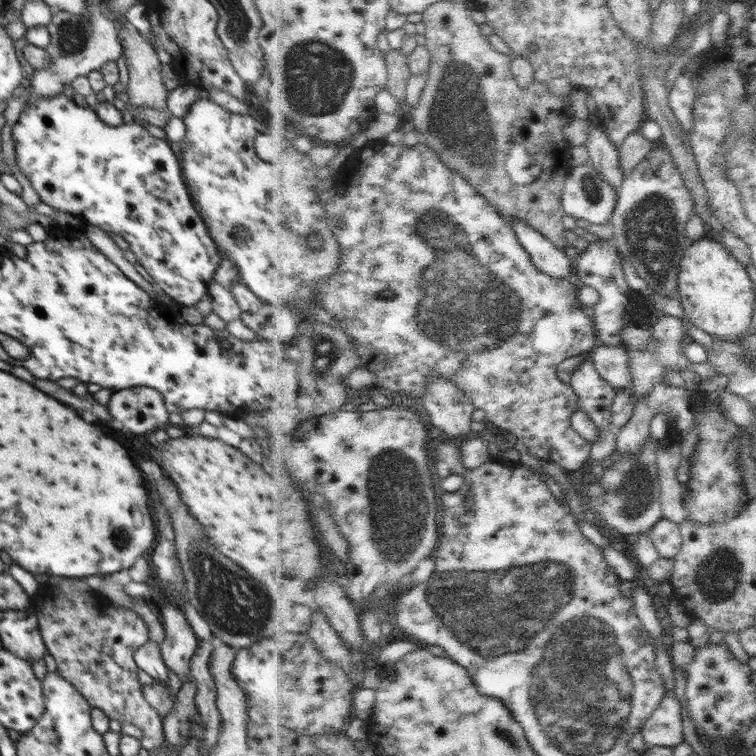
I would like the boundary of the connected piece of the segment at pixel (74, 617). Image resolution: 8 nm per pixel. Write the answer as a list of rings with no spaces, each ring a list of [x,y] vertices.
[[[56,578],[56,580],[60,580],[60,598],[58,598],[58,588],[54,588],[42,602],[34,598],[32,602],[36,602],[37,616],[41,618],[40,636],[49,654],[56,661],[57,673],[72,683],[92,708],[100,709],[109,719],[140,728],[141,746],[152,753],[164,742],[165,736],[163,721],[143,697],[142,685],[138,681],[139,666],[134,660],[134,652],[149,641],[150,633],[146,623],[132,609],[116,609],[101,595],[82,588],[84,582],[80,580],[68,580],[68,578]]]

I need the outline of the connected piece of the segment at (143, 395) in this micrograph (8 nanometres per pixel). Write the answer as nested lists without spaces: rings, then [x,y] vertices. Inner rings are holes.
[[[149,386],[113,391],[107,407],[116,422],[134,434],[146,434],[170,423],[161,392]]]

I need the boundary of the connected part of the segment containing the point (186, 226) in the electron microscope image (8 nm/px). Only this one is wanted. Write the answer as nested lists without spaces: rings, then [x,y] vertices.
[[[64,94],[52,99],[41,97],[29,102],[27,108],[20,113],[18,121],[14,124],[12,138],[15,142],[16,163],[24,176],[30,181],[32,188],[36,190],[41,202],[48,204],[48,206],[53,206],[59,211],[80,216],[90,225],[100,227],[103,231],[114,232],[114,234],[122,236],[128,242],[130,250],[136,255],[136,260],[146,269],[152,280],[160,286],[160,290],[164,290],[166,295],[170,296],[176,304],[194,306],[207,295],[208,284],[213,281],[213,276],[223,256],[219,252],[217,244],[209,235],[202,217],[194,210],[194,204],[192,204],[192,200],[188,196],[189,190],[181,172],[179,154],[171,142],[168,142],[167,139],[153,137],[143,127],[143,123],[138,120],[133,123],[122,123],[120,126],[108,126],[98,118],[94,109],[82,107],[75,103],[74,100],[68,99]]]

